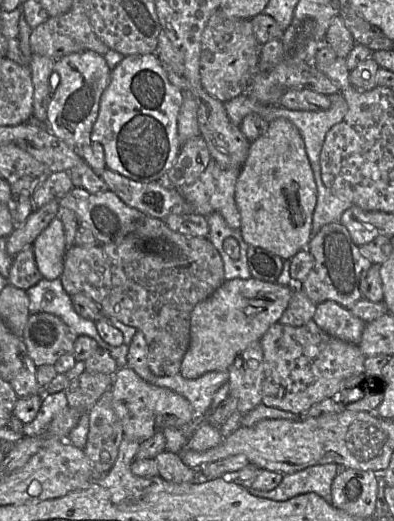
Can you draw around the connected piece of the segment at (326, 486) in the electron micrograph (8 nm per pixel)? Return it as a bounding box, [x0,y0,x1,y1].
[251,463,345,504]

